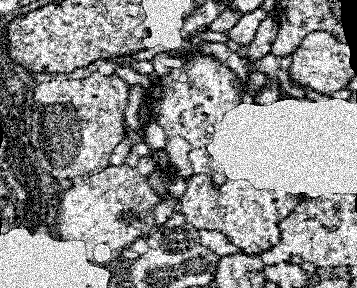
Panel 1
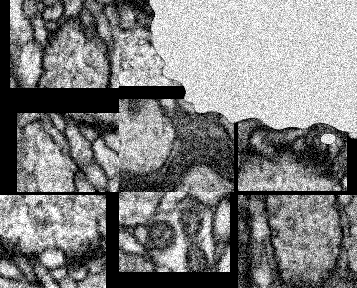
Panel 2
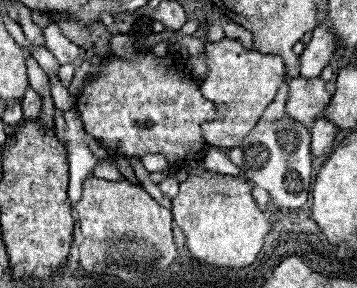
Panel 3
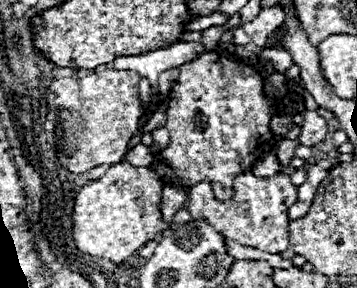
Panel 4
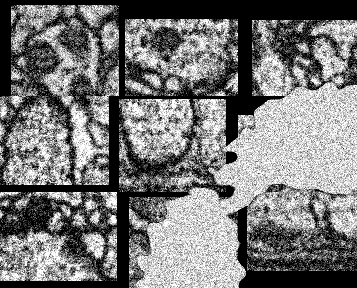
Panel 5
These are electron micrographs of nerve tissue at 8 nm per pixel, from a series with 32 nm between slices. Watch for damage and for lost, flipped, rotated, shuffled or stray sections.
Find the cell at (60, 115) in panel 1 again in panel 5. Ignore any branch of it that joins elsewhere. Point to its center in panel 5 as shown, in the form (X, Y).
(266, 207)

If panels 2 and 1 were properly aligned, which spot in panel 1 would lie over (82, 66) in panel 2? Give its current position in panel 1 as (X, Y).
(123, 29)

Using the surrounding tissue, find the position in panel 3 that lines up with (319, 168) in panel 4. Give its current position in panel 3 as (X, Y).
(209, 12)

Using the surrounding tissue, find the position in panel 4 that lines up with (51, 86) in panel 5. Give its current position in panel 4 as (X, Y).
(163, 249)

